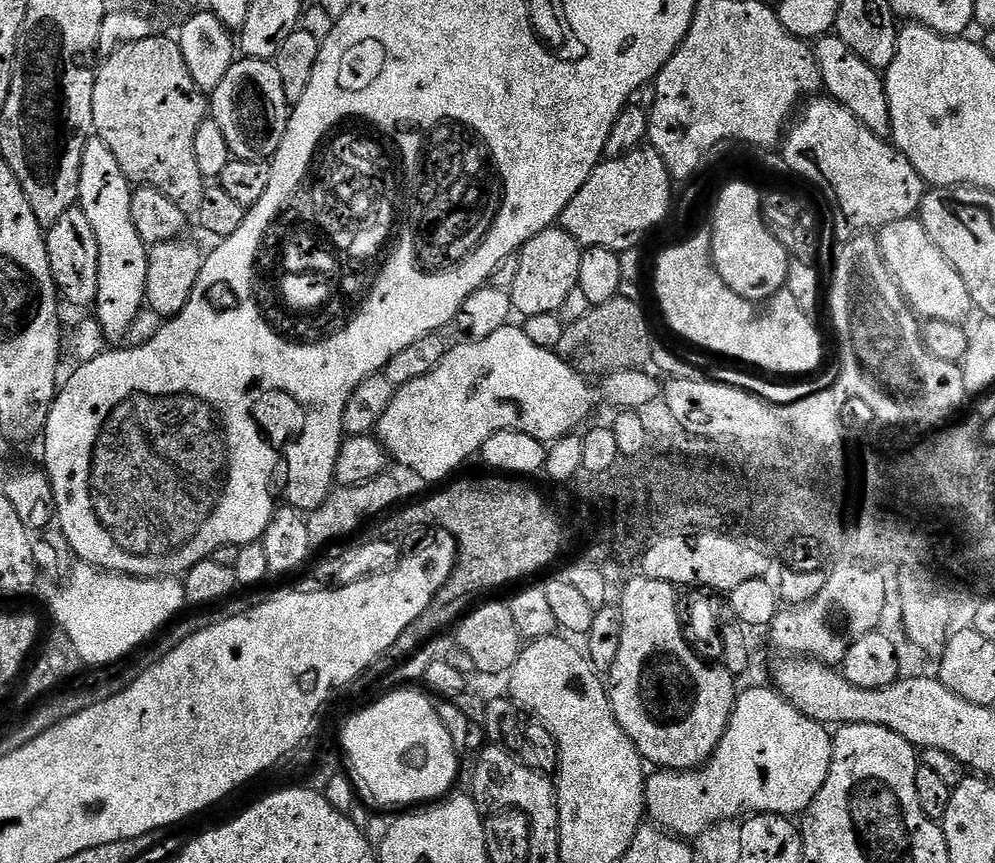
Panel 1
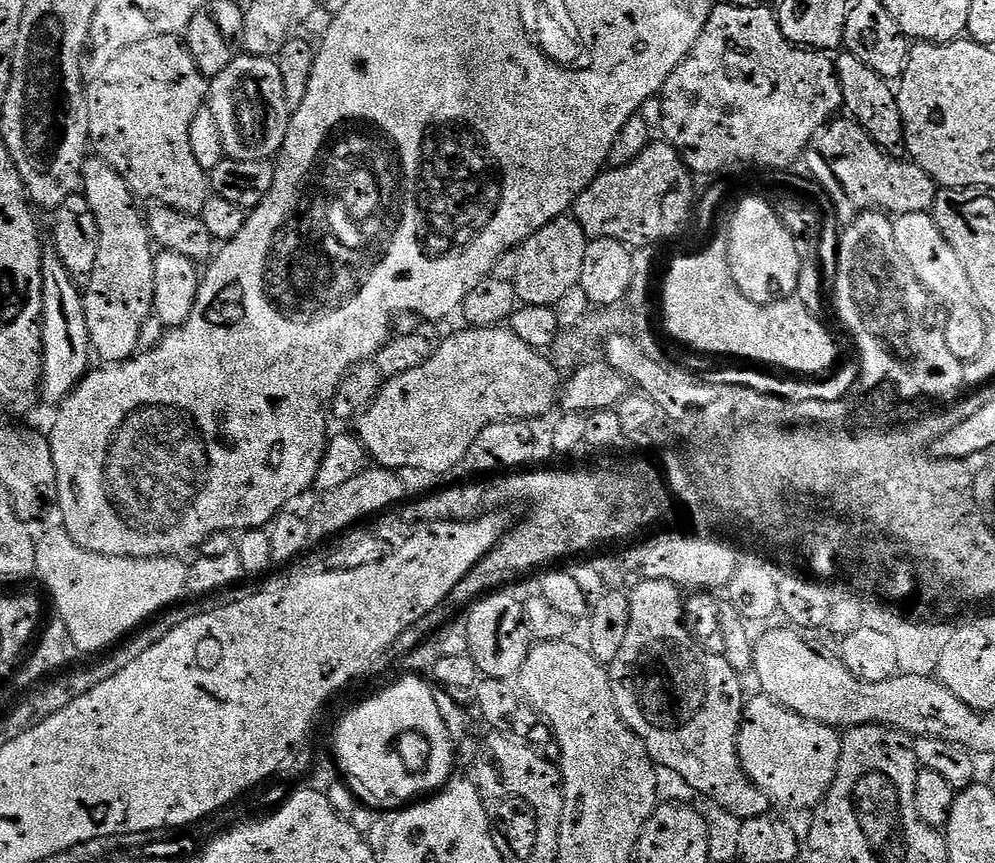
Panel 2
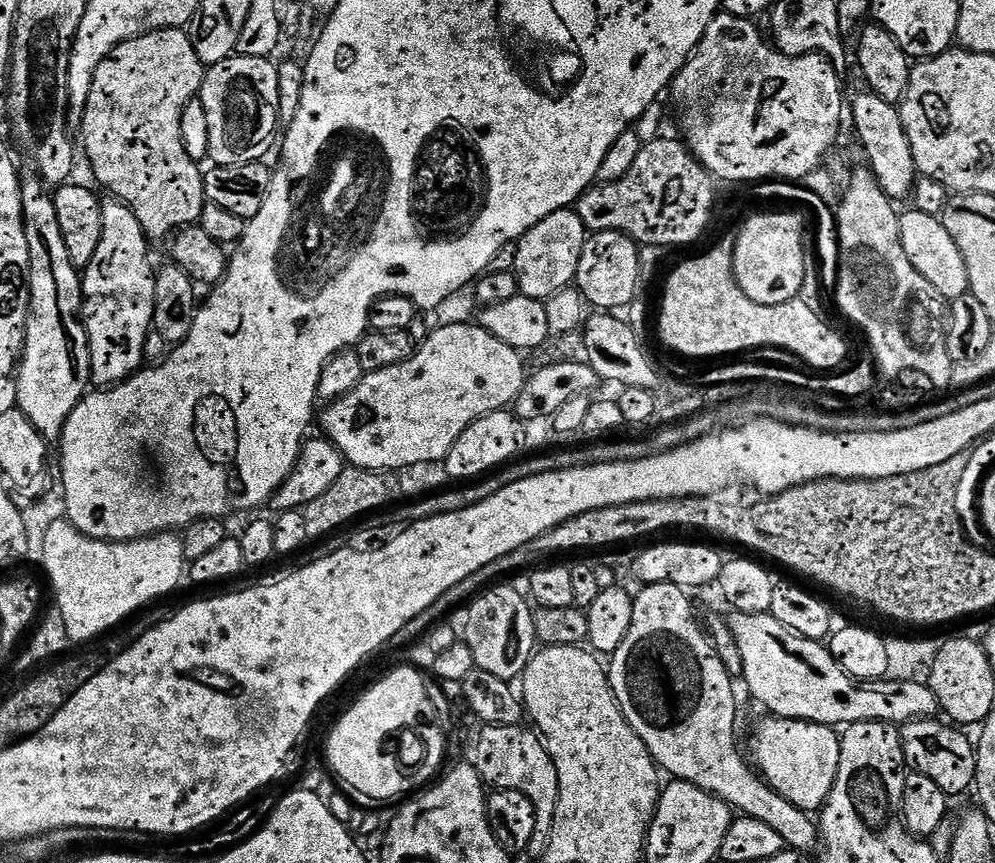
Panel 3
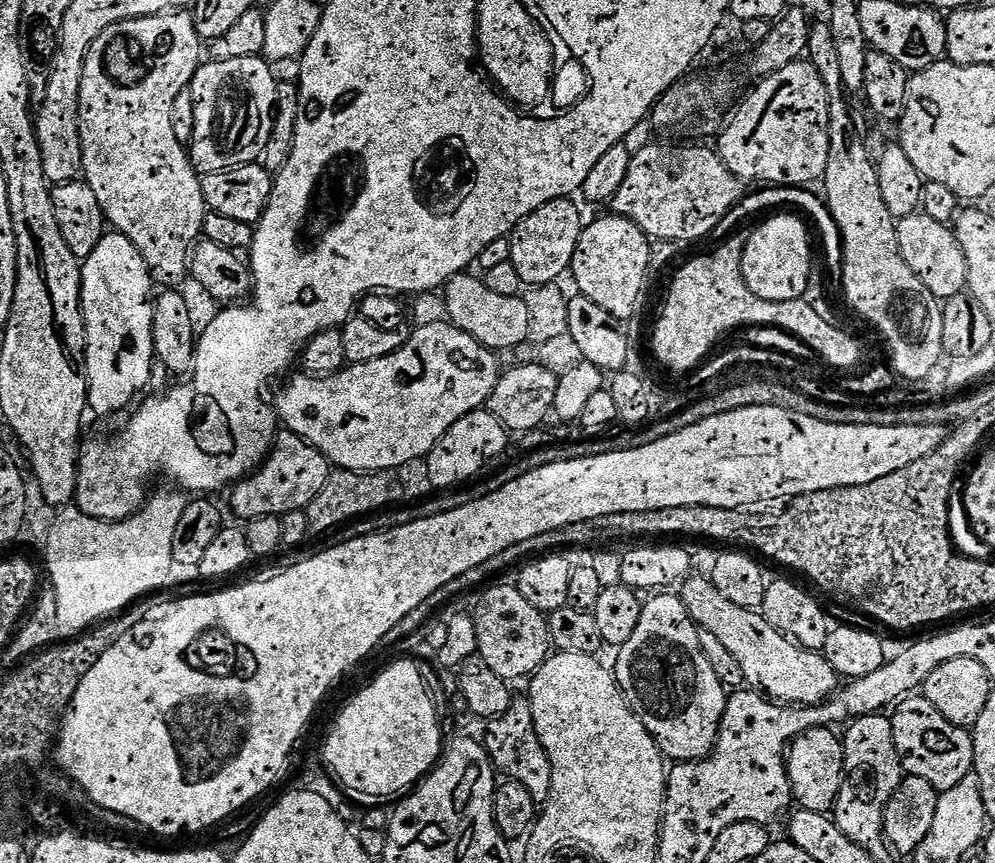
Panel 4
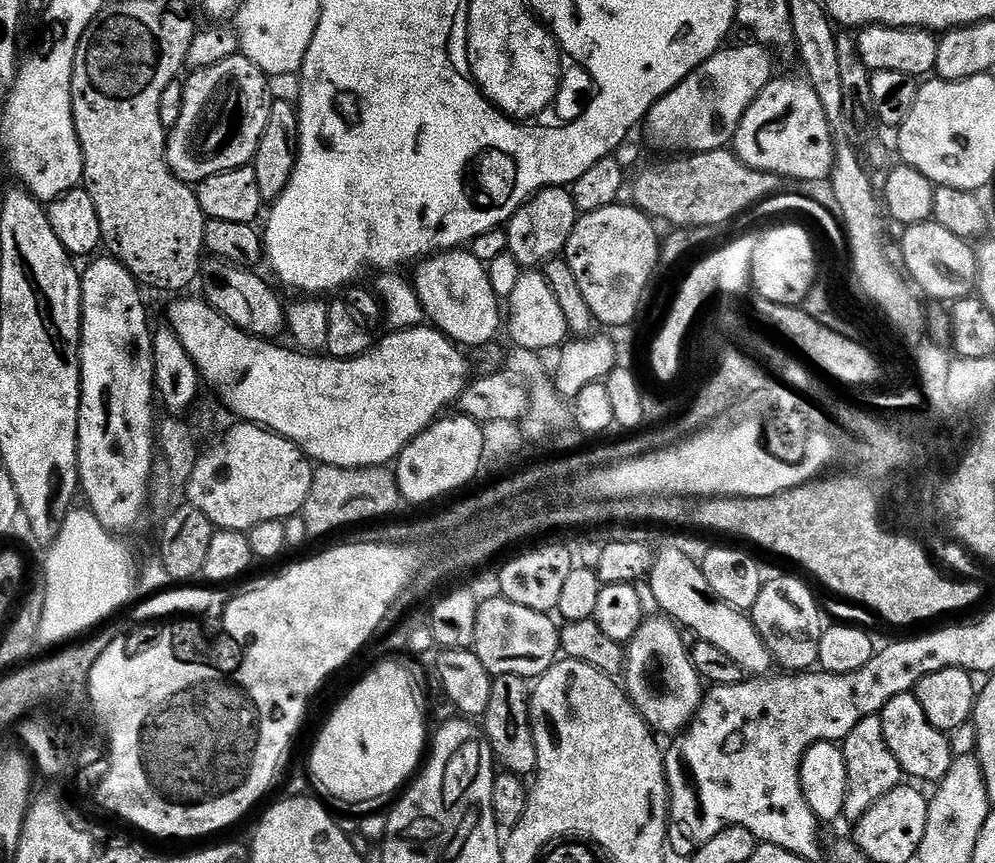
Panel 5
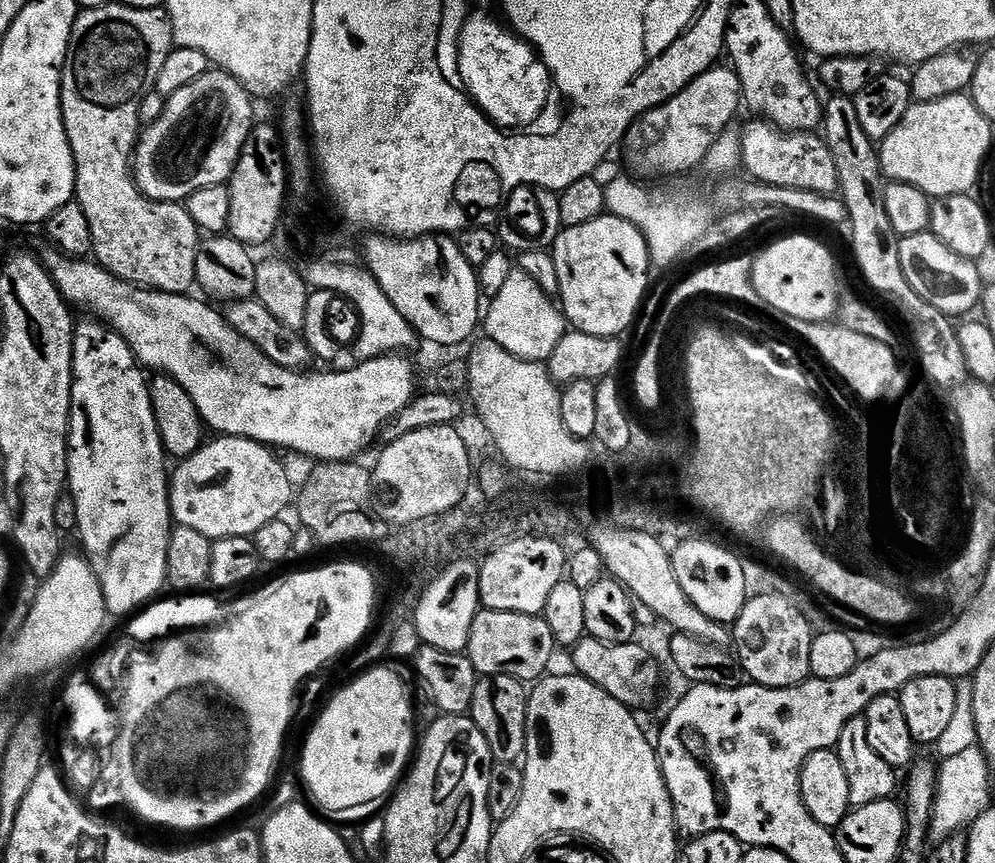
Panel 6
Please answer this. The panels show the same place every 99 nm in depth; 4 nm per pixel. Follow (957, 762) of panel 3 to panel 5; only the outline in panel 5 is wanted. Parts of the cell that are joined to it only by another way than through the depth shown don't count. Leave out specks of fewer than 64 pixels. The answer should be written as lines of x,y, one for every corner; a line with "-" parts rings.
903,692
895,696
879,713
878,719
882,722
884,741
888,744
891,759
900,763
901,770
908,775
905,777
916,782
943,780
954,759
952,744
948,741
951,739
929,722
915,694

